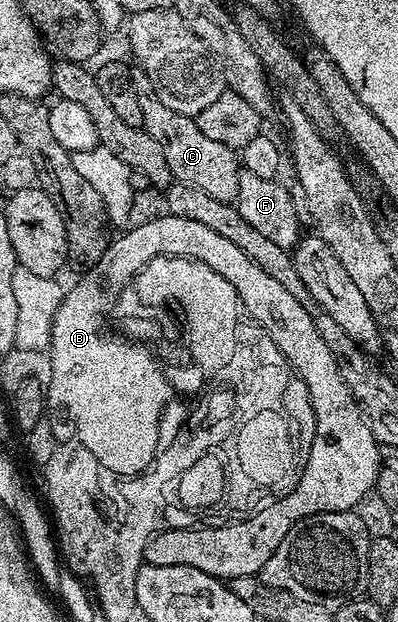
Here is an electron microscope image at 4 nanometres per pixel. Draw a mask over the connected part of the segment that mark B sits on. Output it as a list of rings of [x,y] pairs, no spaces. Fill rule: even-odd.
[[[170,215],[162,216],[163,217],[155,217],[152,221],[145,222],[144,225],[132,224],[130,228],[123,231],[128,231],[128,233],[123,233],[120,237],[118,234],[118,236],[112,240],[111,244],[107,246],[105,255],[101,255],[101,259],[97,264],[95,264],[92,269],[86,270],[86,272],[80,276],[83,278],[81,278],[72,289],[68,288],[66,292],[64,292],[63,301],[60,303],[60,306],[57,307],[56,314],[53,315],[51,327],[51,343],[49,346],[49,354],[51,353],[51,378],[46,378],[45,381],[45,392],[47,395],[45,425],[51,428],[51,433],[56,437],[54,439],[56,442],[62,443],[64,441],[76,441],[77,439],[81,439],[82,441],[87,441],[87,445],[91,445],[91,449],[95,449],[95,453],[99,453],[101,459],[109,459],[110,461],[122,461],[126,459],[132,467],[145,466],[146,456],[150,452],[150,448],[155,446],[155,421],[159,418],[159,405],[163,405],[163,401],[167,397],[167,385],[163,385],[163,377],[159,377],[159,369],[155,369],[155,365],[151,365],[151,357],[147,357],[147,353],[141,353],[139,344],[131,343],[131,346],[127,347],[126,343],[123,342],[126,340],[107,337],[107,333],[103,333],[103,317],[105,311],[109,311],[111,304],[118,301],[119,298],[123,296],[131,280],[136,277],[139,281],[139,289],[141,292],[156,296],[157,299],[163,301],[177,303],[177,307],[183,307],[183,311],[187,311],[189,317],[195,317],[195,319],[191,319],[191,321],[193,321],[195,325],[199,325],[199,329],[205,329],[205,333],[211,333],[211,337],[213,337],[213,339],[211,339],[211,343],[213,343],[211,347],[213,347],[213,349],[215,349],[215,343],[217,343],[217,337],[215,337],[215,335],[217,335],[217,333],[221,335],[223,329],[227,327],[227,353],[229,353],[231,341],[233,341],[233,333],[235,333],[235,331],[233,331],[235,301],[245,303],[245,307],[249,311],[251,318],[261,325],[267,334],[271,336],[273,343],[277,343],[281,355],[285,355],[285,359],[291,365],[293,372],[303,380],[303,388],[309,391],[309,399],[313,403],[313,415],[315,416],[315,438],[313,439],[311,450],[307,456],[307,464],[302,466],[300,473],[303,474],[300,475],[299,482],[295,485],[295,490],[293,490],[288,497],[280,496],[278,499],[275,499],[280,499],[280,501],[272,500],[270,503],[264,504],[262,508],[260,508],[264,508],[260,513],[255,511],[246,519],[232,520],[235,521],[232,525],[216,523],[210,527],[196,527],[194,529],[164,529],[162,533],[152,535],[147,541],[147,546],[143,552],[143,560],[146,564],[156,565],[157,567],[197,567],[197,571],[205,571],[205,575],[213,575],[220,579],[254,577],[262,574],[265,563],[269,563],[269,555],[273,555],[273,551],[277,551],[281,539],[285,539],[285,535],[290,531],[291,526],[294,525],[295,522],[302,521],[304,517],[312,517],[318,513],[345,513],[354,510],[356,508],[355,504],[357,504],[367,492],[370,494],[372,490],[374,490],[375,480],[379,474],[381,446],[379,442],[375,440],[375,436],[371,430],[371,424],[368,423],[366,417],[364,417],[362,411],[360,411],[359,404],[353,399],[353,395],[349,391],[349,387],[345,383],[345,379],[337,367],[337,359],[333,359],[333,351],[329,351],[328,345],[325,344],[325,339],[321,339],[321,331],[317,331],[317,327],[313,323],[309,311],[305,311],[305,307],[301,307],[301,303],[297,303],[297,299],[293,299],[293,295],[289,295],[289,291],[285,291],[285,287],[281,287],[281,283],[277,283],[277,279],[273,279],[273,275],[267,274],[266,271],[261,271],[261,267],[257,267],[257,263],[253,263],[253,259],[249,259],[249,255],[245,255],[245,251],[241,251],[241,247],[236,247],[234,243],[229,243],[229,239],[225,239],[225,235],[217,235],[217,231],[205,227],[205,223],[197,223],[194,219],[185,219],[184,217],[173,217]],[[203,323],[213,323],[213,327],[209,329],[209,327],[205,327]]]

